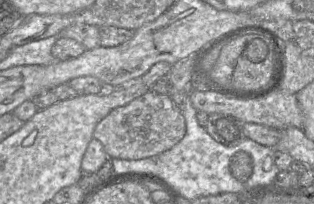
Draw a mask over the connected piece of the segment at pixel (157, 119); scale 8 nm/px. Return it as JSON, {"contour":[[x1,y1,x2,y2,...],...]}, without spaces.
{"contour":[[149,90,130,103,112,110,96,125,93,138,101,142,109,159,137,160,171,149,185,133,185,117,171,95]]}

